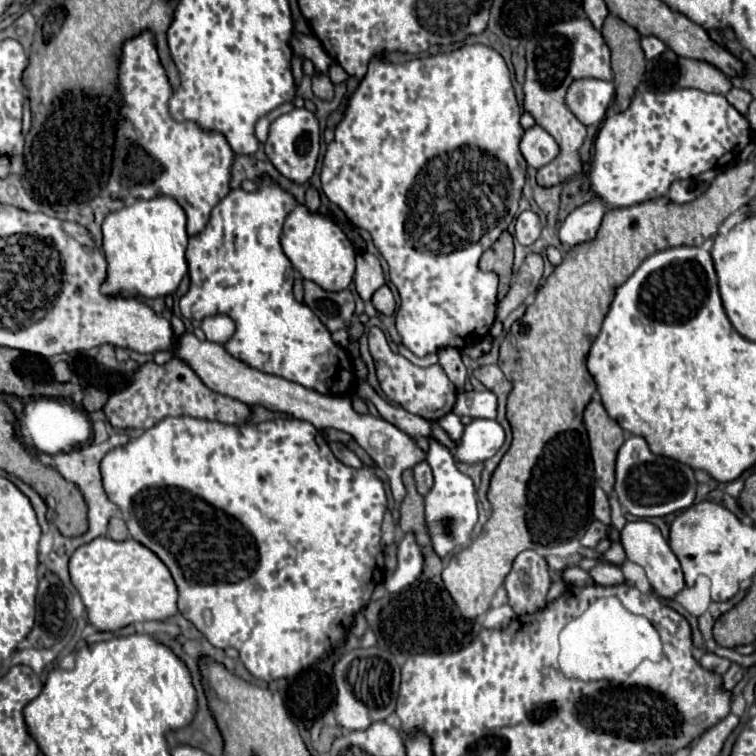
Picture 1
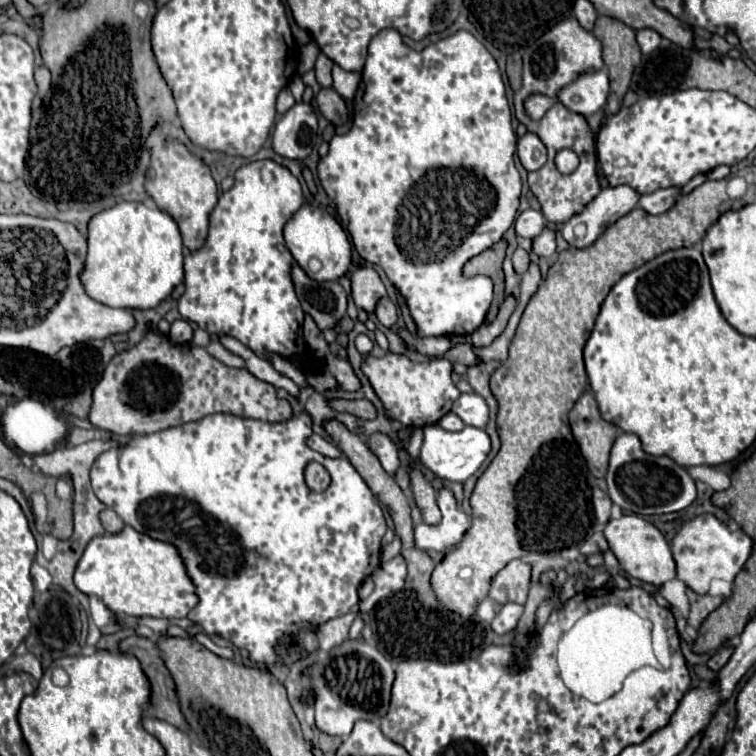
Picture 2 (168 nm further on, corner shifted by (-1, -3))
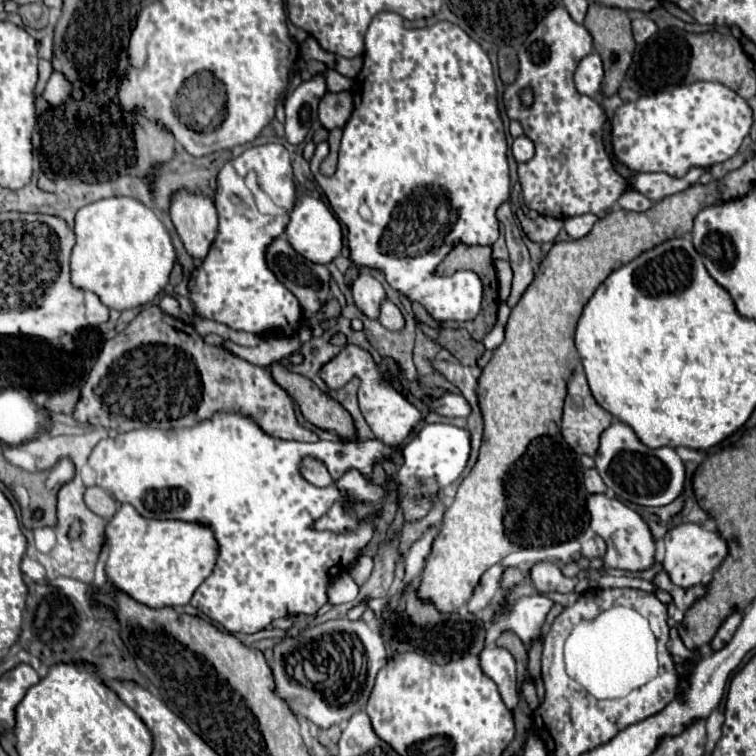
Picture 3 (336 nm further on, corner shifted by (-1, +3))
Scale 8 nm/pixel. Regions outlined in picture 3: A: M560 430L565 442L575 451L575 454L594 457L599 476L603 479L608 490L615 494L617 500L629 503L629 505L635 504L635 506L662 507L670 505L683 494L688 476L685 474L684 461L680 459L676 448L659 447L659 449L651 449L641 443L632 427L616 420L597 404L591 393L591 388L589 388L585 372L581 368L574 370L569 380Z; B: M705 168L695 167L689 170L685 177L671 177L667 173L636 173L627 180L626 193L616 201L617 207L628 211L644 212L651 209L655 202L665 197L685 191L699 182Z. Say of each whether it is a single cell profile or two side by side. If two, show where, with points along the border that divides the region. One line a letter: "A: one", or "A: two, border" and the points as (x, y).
A: two, border (615, 419), (600, 434), (598, 448), (594, 456)
B: two, border (626, 190), (637, 190), (654, 202)

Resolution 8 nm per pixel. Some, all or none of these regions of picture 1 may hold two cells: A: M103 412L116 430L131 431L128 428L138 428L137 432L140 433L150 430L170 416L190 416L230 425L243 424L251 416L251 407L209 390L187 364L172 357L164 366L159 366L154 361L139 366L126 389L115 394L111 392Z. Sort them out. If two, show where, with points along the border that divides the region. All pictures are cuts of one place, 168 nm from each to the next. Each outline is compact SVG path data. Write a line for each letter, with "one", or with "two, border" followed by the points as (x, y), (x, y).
A: one

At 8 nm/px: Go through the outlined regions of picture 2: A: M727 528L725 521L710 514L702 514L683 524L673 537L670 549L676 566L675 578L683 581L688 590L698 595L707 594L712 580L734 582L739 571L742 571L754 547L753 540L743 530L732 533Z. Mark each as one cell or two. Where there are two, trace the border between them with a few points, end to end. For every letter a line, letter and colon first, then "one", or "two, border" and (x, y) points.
A: one

